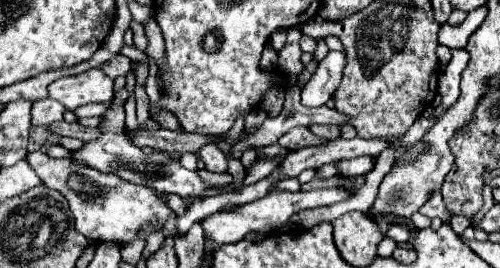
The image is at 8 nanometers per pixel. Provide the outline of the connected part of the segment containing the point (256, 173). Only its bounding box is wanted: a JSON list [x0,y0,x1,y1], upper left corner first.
[243,157,279,187]

